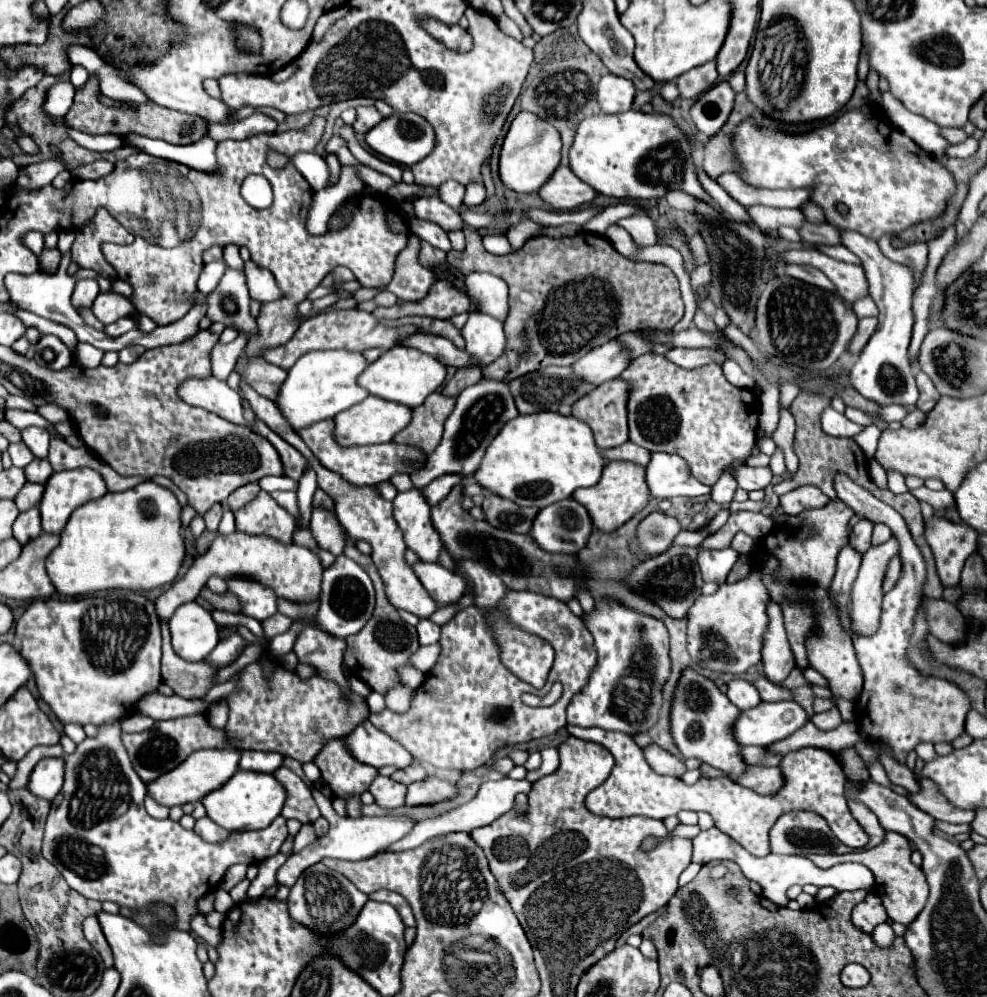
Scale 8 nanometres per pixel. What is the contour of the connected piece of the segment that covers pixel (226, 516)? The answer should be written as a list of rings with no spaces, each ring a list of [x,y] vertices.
[[[223,503],[223,519],[221,519],[221,525],[219,525],[219,533],[227,535],[227,533],[233,533],[233,531],[235,531],[235,515],[229,511],[227,503]]]

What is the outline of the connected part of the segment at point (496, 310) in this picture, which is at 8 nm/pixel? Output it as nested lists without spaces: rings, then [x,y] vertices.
[[[469,273],[465,277],[469,297],[479,303],[477,311],[505,321],[509,315],[509,293],[507,283],[491,273]]]

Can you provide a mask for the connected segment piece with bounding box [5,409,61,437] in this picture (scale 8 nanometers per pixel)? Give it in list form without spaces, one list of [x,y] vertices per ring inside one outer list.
[[[7,409],[5,411],[5,421],[11,421],[13,427],[17,427],[19,431],[29,427],[29,425],[39,425],[43,429],[47,429],[51,435],[55,437],[61,437],[57,431],[55,431],[55,425],[51,425],[47,419],[43,419],[39,413],[29,413],[29,411],[21,411],[21,409]]]

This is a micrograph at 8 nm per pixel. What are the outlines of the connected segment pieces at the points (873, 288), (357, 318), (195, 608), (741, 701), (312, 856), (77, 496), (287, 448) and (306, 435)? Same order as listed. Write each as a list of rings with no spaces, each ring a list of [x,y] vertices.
[[[843,231],[841,233],[841,243],[853,251],[865,269],[867,281],[869,281],[869,295],[879,307],[879,325],[869,343],[863,347],[863,351],[857,357],[857,363],[851,367],[851,387],[861,393],[865,399],[871,399],[879,405],[915,405],[919,399],[919,391],[915,385],[915,377],[909,365],[907,357],[907,347],[911,341],[911,331],[913,331],[913,289],[915,289],[915,271],[911,267],[895,263],[887,259],[875,241],[853,233],[853,231]]]
[[[347,309],[347,311],[331,311],[325,315],[315,315],[307,321],[303,321],[303,327],[295,331],[294,336],[284,345],[277,348],[267,349],[263,352],[262,357],[283,369],[291,369],[293,363],[303,357],[309,351],[323,351],[323,349],[347,349],[347,351],[365,351],[371,347],[381,347],[381,349],[391,349],[401,343],[403,337],[409,333],[417,331],[417,327],[385,327],[377,319],[373,319],[371,313],[357,311],[357,309]]]
[[[199,603],[181,605],[169,619],[171,643],[175,653],[185,661],[203,661],[219,643],[217,623]]]
[[[743,679],[729,681],[727,697],[729,697],[731,703],[735,703],[743,711],[745,709],[751,709],[751,707],[757,707],[761,703],[761,695],[755,689],[755,685],[749,683],[749,681],[743,681]]]
[[[313,785],[313,799],[315,803],[319,805],[321,809],[321,815],[325,819],[331,819],[331,829],[325,837],[317,839],[315,843],[311,843],[309,847],[305,847],[301,853],[293,853],[283,865],[281,869],[277,871],[277,885],[287,885],[291,887],[297,877],[301,875],[301,871],[305,871],[309,865],[321,861],[323,857],[335,857],[335,859],[345,859],[345,861],[361,861],[361,859],[367,859],[367,857],[373,857],[377,855],[379,851],[387,849],[389,845],[393,845],[395,841],[403,839],[415,825],[417,821],[411,819],[411,817],[405,817],[405,815],[383,815],[383,817],[339,817],[331,803],[327,803],[327,797],[321,793],[321,789],[317,785]]]
[[[79,469],[79,471],[59,471],[53,473],[51,479],[45,483],[45,493],[43,499],[39,503],[39,511],[41,511],[41,521],[43,521],[43,531],[45,533],[61,533],[61,529],[65,527],[69,515],[73,513],[73,509],[77,509],[79,505],[99,499],[107,493],[105,481],[103,477],[93,471],[93,469]]]
[[[257,419],[257,429],[259,429],[259,433],[261,433],[265,439],[269,439],[271,445],[279,451],[281,461],[283,461],[283,465],[285,465],[285,475],[291,477],[291,479],[299,479],[299,477],[303,475],[303,471],[305,471],[305,459],[303,459],[303,455],[301,455],[295,447],[291,447],[287,441],[283,441],[275,431],[271,431],[271,429],[269,429],[263,421],[259,421],[259,419]]]
[[[327,419],[323,423],[315,423],[315,425],[299,431],[301,439],[313,451],[313,455],[319,459],[319,463],[323,467],[327,467],[329,471],[335,471],[345,481],[359,485],[359,487],[387,481],[393,473],[399,473],[399,471],[411,473],[413,469],[421,467],[425,461],[425,455],[421,451],[417,451],[413,447],[397,445],[397,443],[381,443],[381,445],[373,445],[373,447],[341,447],[335,443],[331,433],[333,433],[333,419]]]

